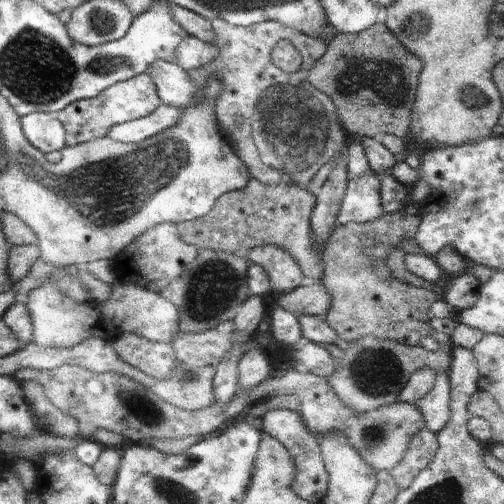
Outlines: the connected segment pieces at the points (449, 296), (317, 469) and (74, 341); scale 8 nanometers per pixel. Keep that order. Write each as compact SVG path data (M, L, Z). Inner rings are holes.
M470 272L457 275L449 290L441 297L454 308L456 314L472 308L479 297L479 281Z
M270 409L263 416L260 429L279 440L292 456L297 470L293 481L294 492L308 502L322 503L327 493L328 473L320 452L319 439L306 428L300 413L288 409Z
M48 281L45 285L31 290L23 300L33 324L32 342L41 347L69 349L91 337L112 342L114 338L124 333L139 334L151 341L170 344L173 342L173 339L184 334L181 329L181 318L178 307L163 296L160 296L158 292L134 282L120 284L114 300L107 300L97 305L93 302L75 301L68 298L68 296L60 292L59 284L56 284L54 281Z

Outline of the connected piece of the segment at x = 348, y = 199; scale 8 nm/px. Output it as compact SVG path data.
M372 173L348 180L337 225L376 220L386 214L380 198L381 178Z

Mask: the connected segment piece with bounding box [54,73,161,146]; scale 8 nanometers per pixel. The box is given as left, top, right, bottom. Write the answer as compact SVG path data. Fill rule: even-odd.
M148 73L120 81L102 91L94 99L80 99L54 115L66 127L66 146L82 144L106 136L112 127L151 114L161 105L155 81Z

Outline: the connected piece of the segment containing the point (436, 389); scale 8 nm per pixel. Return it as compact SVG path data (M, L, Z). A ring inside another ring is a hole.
M438 373L433 389L415 402L424 417L425 427L436 434L446 426L450 416L449 381L448 373Z

